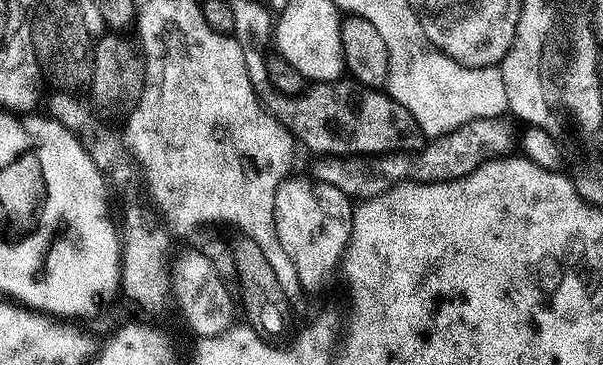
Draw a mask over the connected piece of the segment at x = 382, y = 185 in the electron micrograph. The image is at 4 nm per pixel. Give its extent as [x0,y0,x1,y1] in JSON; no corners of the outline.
[315,117,515,200]

